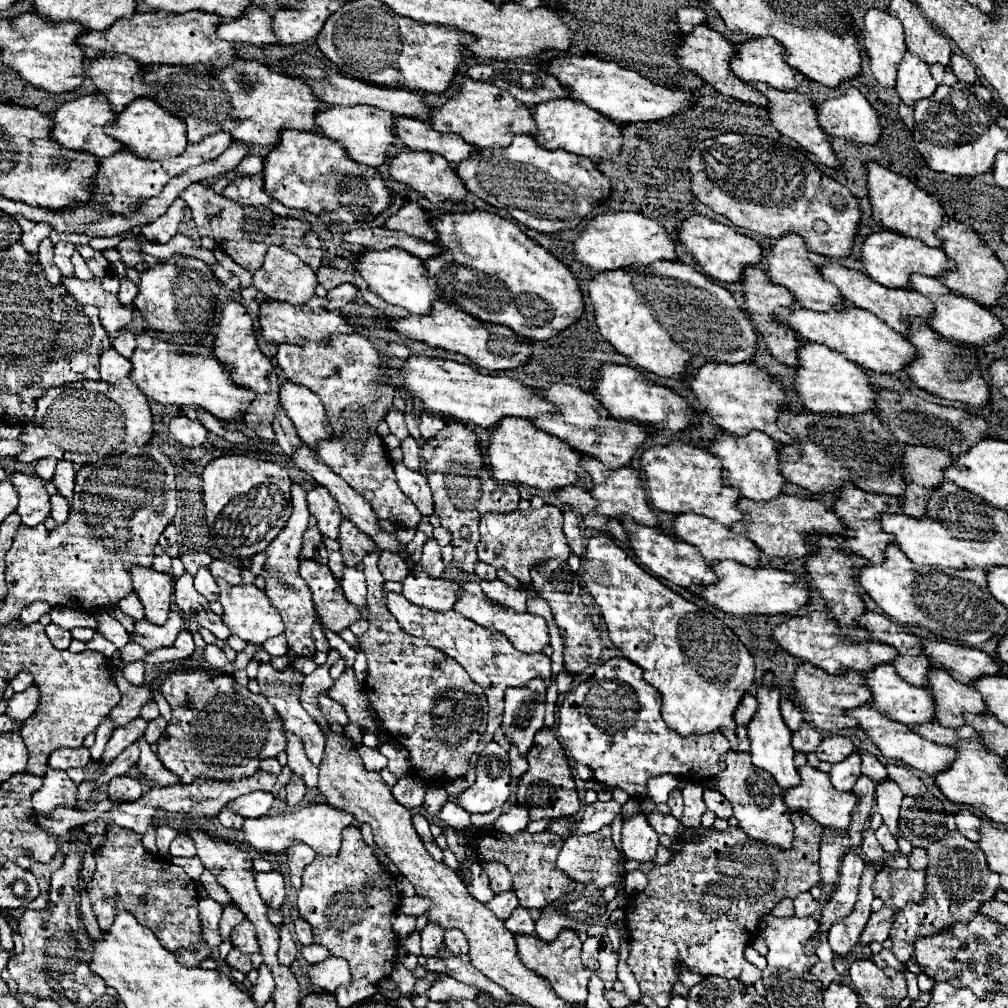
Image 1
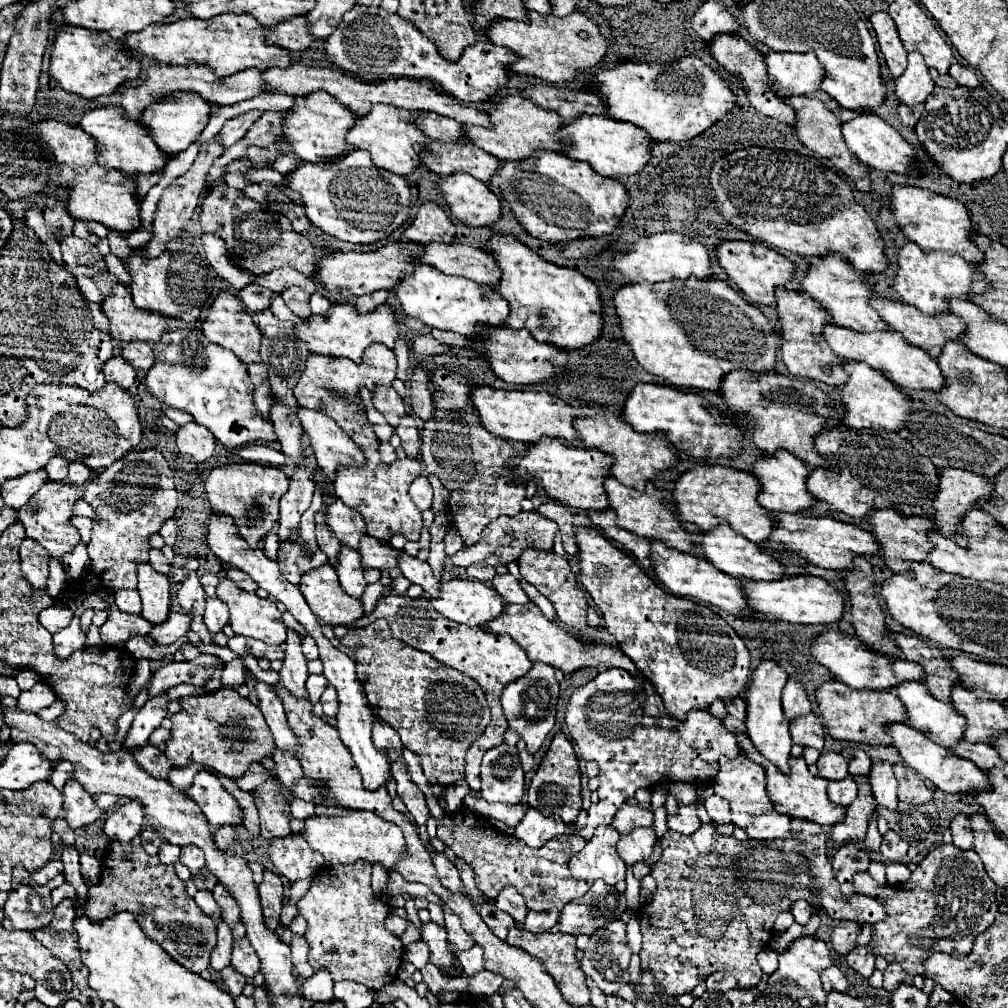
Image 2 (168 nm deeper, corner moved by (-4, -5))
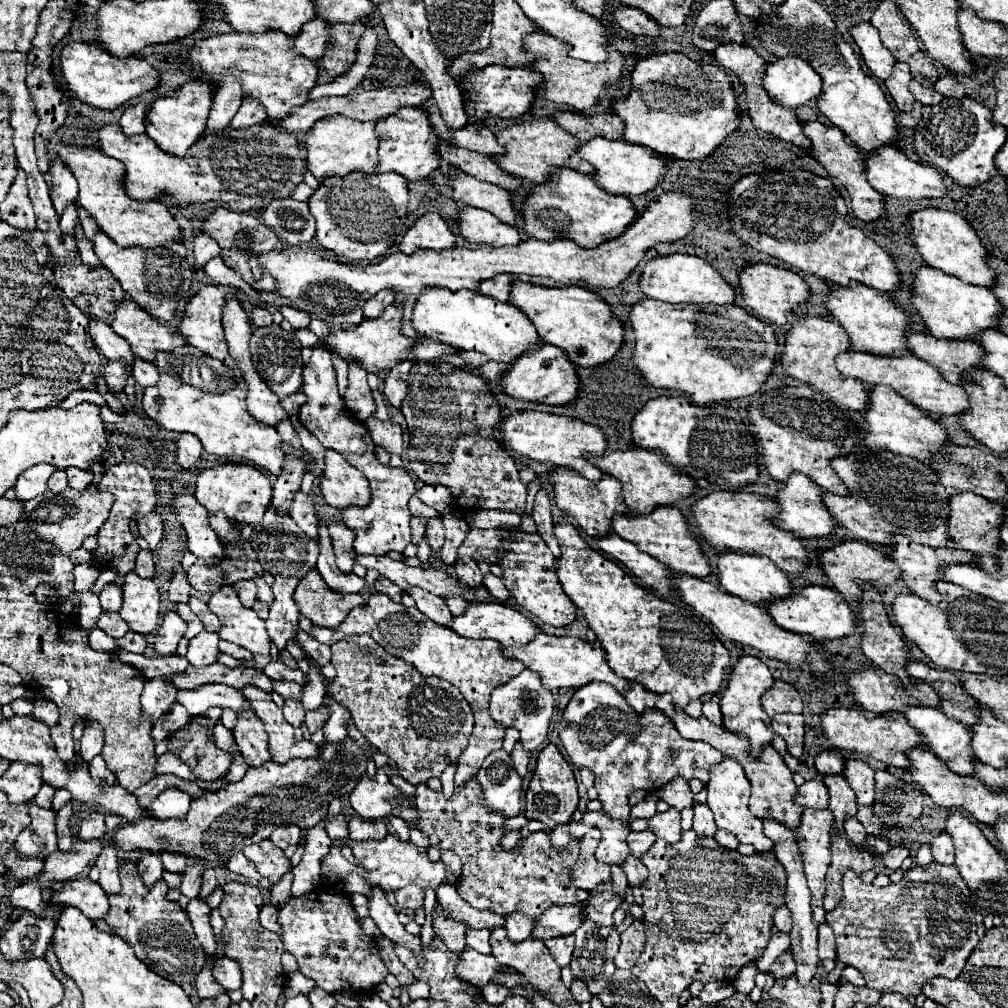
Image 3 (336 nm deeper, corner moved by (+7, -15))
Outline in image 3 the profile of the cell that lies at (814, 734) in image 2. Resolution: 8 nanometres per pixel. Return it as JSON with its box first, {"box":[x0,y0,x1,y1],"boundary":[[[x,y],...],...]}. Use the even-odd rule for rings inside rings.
{"box":[772,713,804,759],"boundary":[[[792,713],[774,715],[772,729],[776,735],[780,735],[788,743],[788,753],[800,759],[804,749],[804,717],[792,715]]]}

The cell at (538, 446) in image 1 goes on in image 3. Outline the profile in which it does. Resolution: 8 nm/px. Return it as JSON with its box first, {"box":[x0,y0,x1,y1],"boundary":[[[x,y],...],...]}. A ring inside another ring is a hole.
{"box":[548,467,628,537],"boundary":[[[554,467],[548,473],[548,481],[554,487],[558,509],[566,511],[572,517],[576,517],[576,523],[580,525],[580,529],[584,529],[590,537],[598,537],[598,535],[610,533],[612,515],[616,511],[620,511],[620,513],[628,511],[628,507],[622,501],[622,483],[616,477],[604,475],[600,481],[592,483],[592,481],[580,477],[578,471],[572,471],[572,469],[566,469],[566,467],[562,467],[562,469]]]}

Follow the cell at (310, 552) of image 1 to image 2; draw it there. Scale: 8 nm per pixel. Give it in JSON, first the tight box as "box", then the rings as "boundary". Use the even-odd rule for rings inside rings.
{"box":[277,489,329,585],"boundary":[[[316,489],[311,507],[301,517],[301,525],[299,525],[301,537],[296,542],[285,542],[279,546],[277,561],[280,572],[294,585],[299,584],[301,577],[307,571],[317,569],[323,563],[329,563],[327,555],[323,551],[319,551],[315,537],[315,513],[319,511],[322,504],[322,492]],[[309,549],[313,551],[313,555],[309,553]],[[282,550],[285,551],[284,559],[282,559]]]}

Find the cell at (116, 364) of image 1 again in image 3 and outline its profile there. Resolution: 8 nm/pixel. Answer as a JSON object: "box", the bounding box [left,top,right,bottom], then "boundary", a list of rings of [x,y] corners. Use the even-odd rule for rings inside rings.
{"box":[104,361,126,393],"boundary":[[[108,361],[104,369],[104,381],[110,393],[120,393],[126,385],[126,375],[124,375],[124,363],[122,361]]]}

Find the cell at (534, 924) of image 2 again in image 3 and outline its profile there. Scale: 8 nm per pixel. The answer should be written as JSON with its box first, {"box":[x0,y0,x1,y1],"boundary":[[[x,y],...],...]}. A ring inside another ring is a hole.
{"box":[532,903,584,941],"boundary":[[[584,903],[550,907],[548,911],[544,911],[544,915],[540,915],[540,919],[536,919],[532,937],[544,941],[544,939],[574,933],[582,923],[582,907],[584,907]]]}

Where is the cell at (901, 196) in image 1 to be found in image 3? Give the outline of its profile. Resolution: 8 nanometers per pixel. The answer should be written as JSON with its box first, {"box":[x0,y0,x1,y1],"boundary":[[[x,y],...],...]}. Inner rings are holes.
{"box":[908,209,994,287],"boundary":[[[920,209],[908,215],[910,223],[910,235],[914,239],[914,245],[918,247],[924,261],[936,269],[946,271],[948,275],[954,275],[962,279],[964,283],[990,287],[994,281],[994,271],[986,263],[986,249],[982,247],[976,231],[970,227],[966,219],[962,219],[958,213],[950,213],[944,209]]]}

